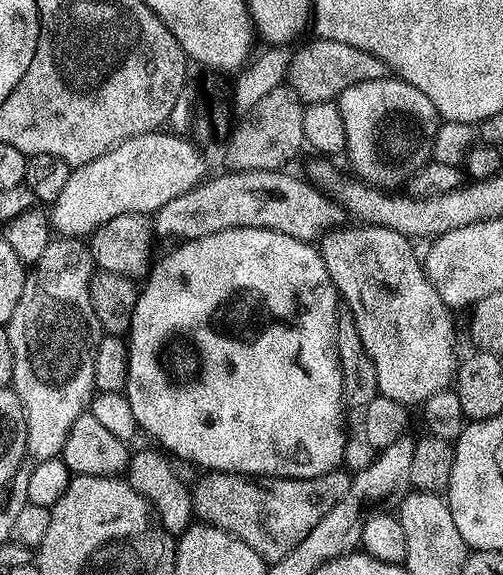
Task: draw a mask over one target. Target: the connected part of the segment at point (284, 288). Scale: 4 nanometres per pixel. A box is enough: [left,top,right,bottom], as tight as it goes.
[126,227,344,479]

